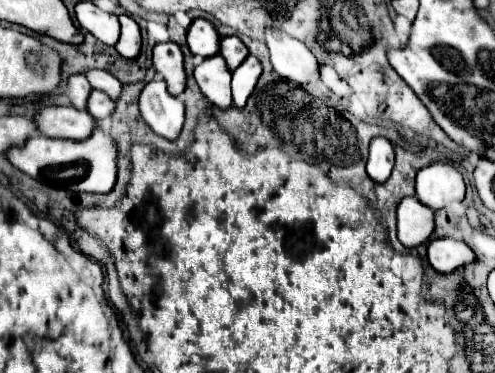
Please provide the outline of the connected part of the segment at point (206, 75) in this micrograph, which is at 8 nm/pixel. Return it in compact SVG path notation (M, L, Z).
M210 56L202 60L194 68L194 78L200 88L200 92L218 108L230 108L232 96L230 96L230 72L226 68L226 62L218 56Z

